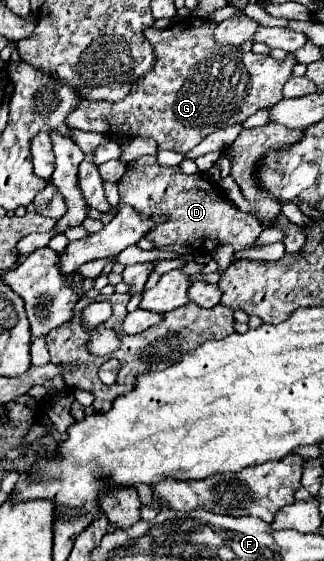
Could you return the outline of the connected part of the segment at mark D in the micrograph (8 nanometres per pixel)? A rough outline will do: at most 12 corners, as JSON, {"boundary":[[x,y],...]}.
{"boundary":[[137,157],[117,183],[123,203],[169,219],[157,247],[237,251],[263,231],[203,173]]}

